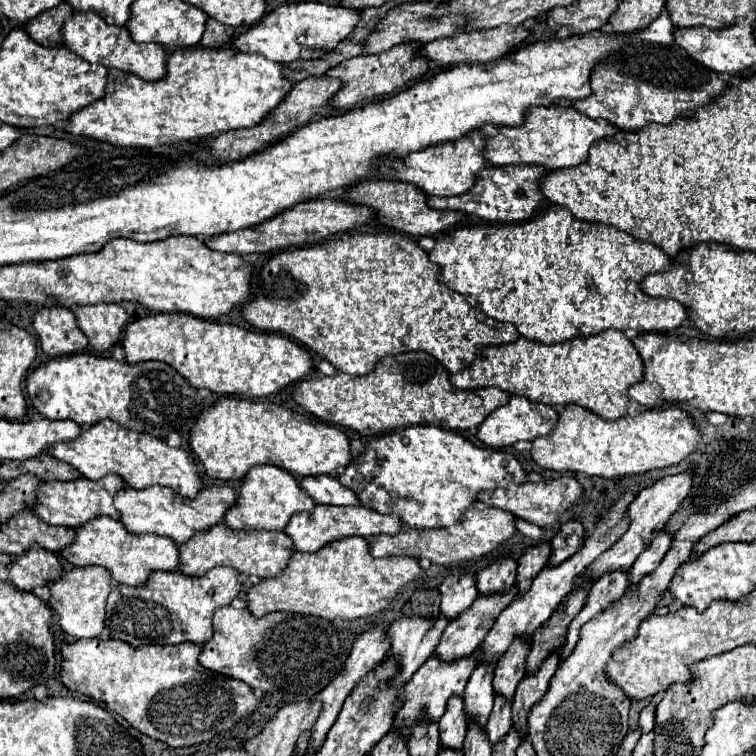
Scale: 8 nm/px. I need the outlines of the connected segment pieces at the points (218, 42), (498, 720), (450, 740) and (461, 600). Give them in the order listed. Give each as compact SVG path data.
M208 18L206 20L206 30L202 34L200 44L206 46L206 48L218 48L218 46L226 46L232 36L234 36L234 28L224 26L224 24Z
M500 694L494 696L494 708L492 708L488 722L486 722L486 732L488 732L488 738L492 744L496 744L500 738L504 738L504 734L512 726L510 706L512 706L512 702L506 700L504 696L500 696Z
M462 696L450 698L444 716L440 718L440 742L444 748L460 748L466 736L466 712Z
M472 574L464 576L448 576L442 586L440 586L440 596L442 596L442 612L452 620L462 614L478 596L476 582Z

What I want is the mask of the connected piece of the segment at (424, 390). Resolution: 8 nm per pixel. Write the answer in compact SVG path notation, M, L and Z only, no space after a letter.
M402 352L402 354L382 358L374 366L374 370L368 372L366 376L350 376L350 374L338 372L336 376L314 376L314 378L300 380L298 384L294 384L292 398L306 412L314 414L322 422L350 428L362 436L378 436L378 434L384 434L396 428L406 428L412 424L438 424L440 428L448 428L448 430L466 430L466 428L478 426L480 422L484 422L484 418L490 412L504 406L510 400L510 394L500 388L456 390L448 380L448 372L434 356L426 352Z

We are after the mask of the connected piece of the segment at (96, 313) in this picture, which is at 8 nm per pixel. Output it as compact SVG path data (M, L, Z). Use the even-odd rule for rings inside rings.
M118 302L118 304L88 304L74 310L78 328L90 340L90 346L96 352L106 352L114 346L134 314L134 304Z

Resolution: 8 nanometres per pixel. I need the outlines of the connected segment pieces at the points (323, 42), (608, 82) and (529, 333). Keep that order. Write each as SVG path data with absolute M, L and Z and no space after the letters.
M288 2L274 8L258 24L232 38L230 46L244 54L260 54L280 64L288 64L294 60L314 60L332 52L352 32L358 20L358 10L322 2Z
M632 42L598 62L590 72L590 86L592 94L574 100L572 108L592 120L608 120L618 130L638 130L648 122L668 124L672 118L708 104L728 88L714 70L688 58L680 46L662 46L654 42Z
M550 204L546 210L536 212L532 218L524 220L524 222L514 222L514 224L478 224L478 226L464 226L464 228L456 228L450 230L442 236L436 238L436 246L428 252L428 258L440 266L440 284L448 286L450 290L462 294L470 306L474 306L476 310L482 310L484 314L488 314L490 318L496 318L500 322L510 322L518 328L520 336L528 338L528 340L536 340L542 344L558 344L558 342L566 342L574 336L592 336L598 334L602 330L614 328L614 330L638 330L638 332L660 332L660 330L674 330L678 328L684 320L686 320L686 310L676 302L676 300L662 300L662 298L650 298L640 290L640 280L650 274L650 272L662 272L664 266L670 266L670 258L656 246L648 244L648 242L640 242L634 236L630 236L628 232L622 232L618 228L612 228L608 224L600 224L600 222L584 222L578 220L576 216L572 216L572 212L566 206L560 204Z

